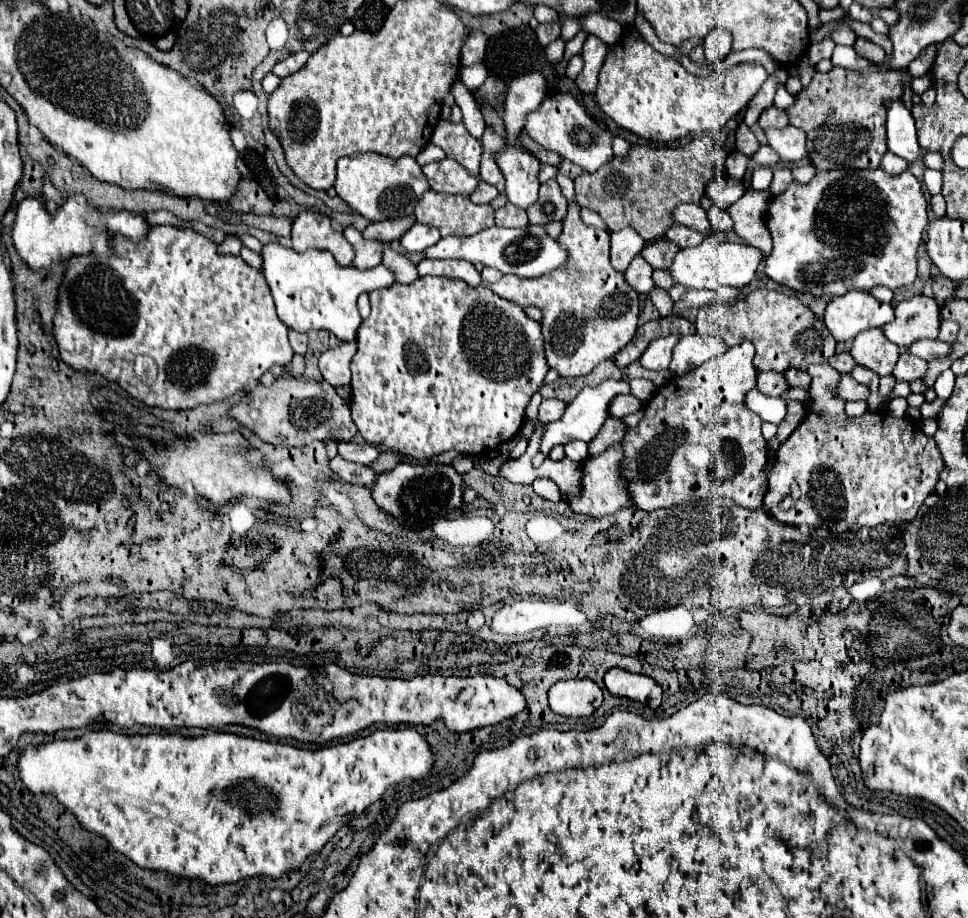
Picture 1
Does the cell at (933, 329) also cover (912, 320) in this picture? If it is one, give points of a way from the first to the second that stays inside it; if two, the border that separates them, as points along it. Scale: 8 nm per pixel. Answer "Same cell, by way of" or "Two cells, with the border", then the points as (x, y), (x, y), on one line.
Same cell, by way of (921, 330)

